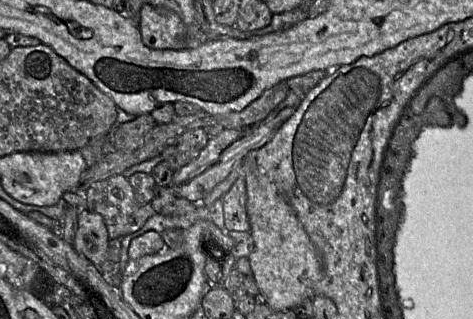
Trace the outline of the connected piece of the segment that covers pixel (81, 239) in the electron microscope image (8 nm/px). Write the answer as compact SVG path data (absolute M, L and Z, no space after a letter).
M87 208L79 209L78 229L73 241L75 250L99 267L107 259L109 231L103 218Z

